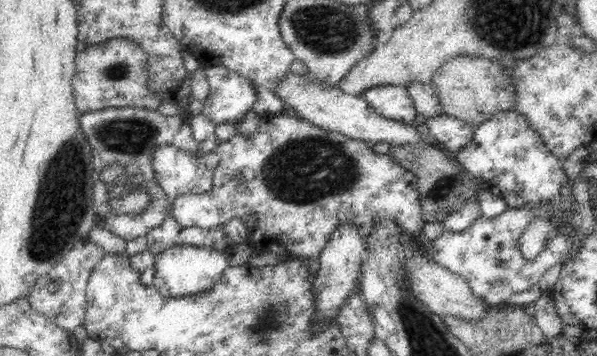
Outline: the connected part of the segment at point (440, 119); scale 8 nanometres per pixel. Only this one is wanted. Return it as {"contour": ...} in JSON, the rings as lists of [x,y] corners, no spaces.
{"contour":[[[436,114],[426,118],[423,132],[425,136],[438,141],[448,151],[459,152],[471,140],[474,127],[446,114]]]}

